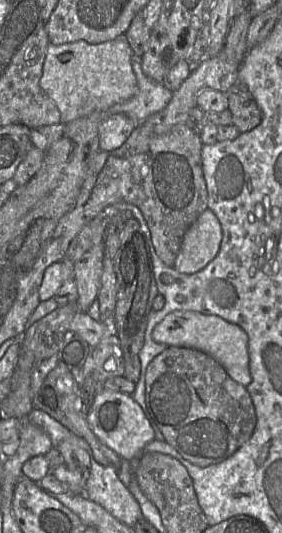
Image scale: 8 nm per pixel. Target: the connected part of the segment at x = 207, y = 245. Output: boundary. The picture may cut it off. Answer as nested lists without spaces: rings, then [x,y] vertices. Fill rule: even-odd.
[[[208,208],[186,231],[173,268],[184,274],[199,272],[217,256],[222,239],[221,223]]]

